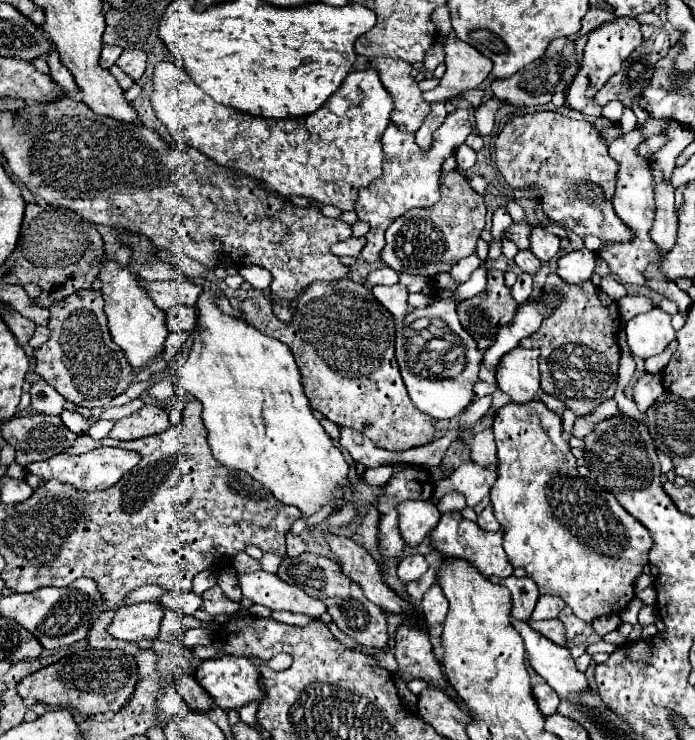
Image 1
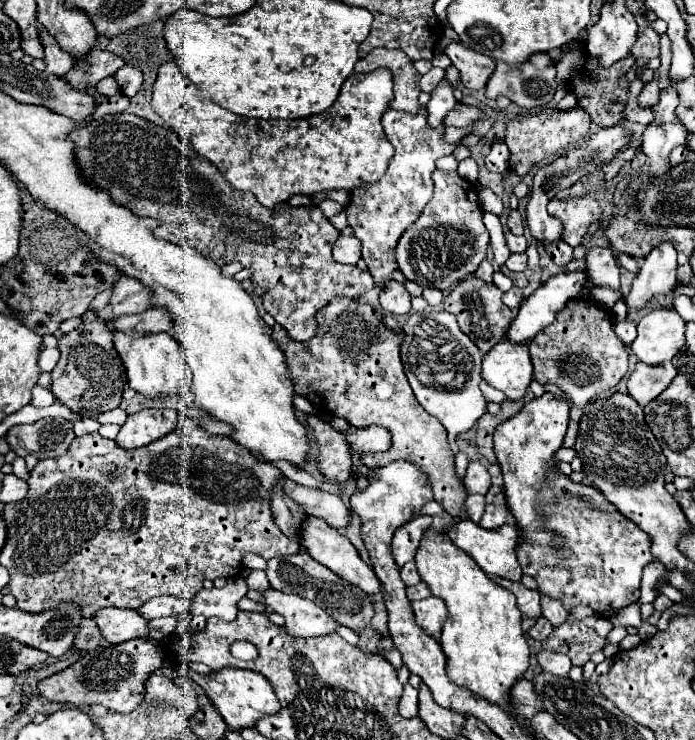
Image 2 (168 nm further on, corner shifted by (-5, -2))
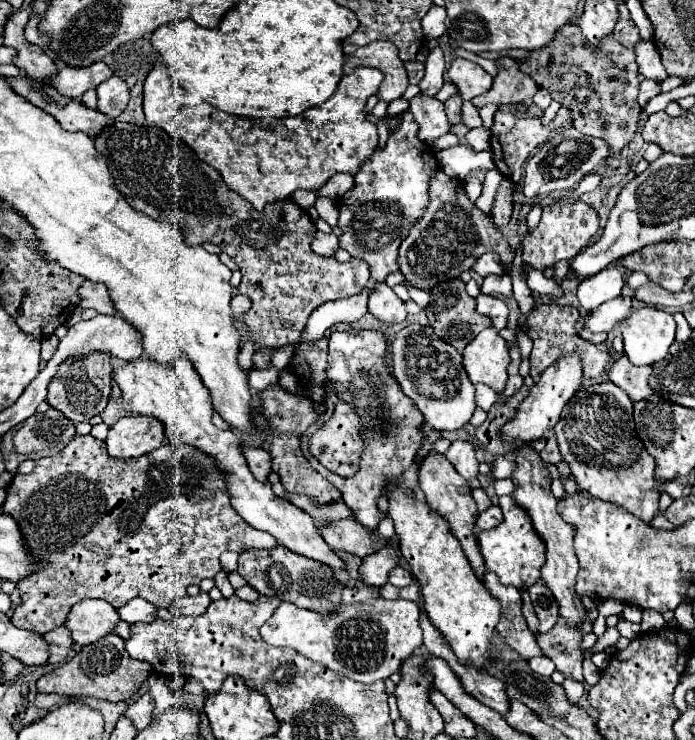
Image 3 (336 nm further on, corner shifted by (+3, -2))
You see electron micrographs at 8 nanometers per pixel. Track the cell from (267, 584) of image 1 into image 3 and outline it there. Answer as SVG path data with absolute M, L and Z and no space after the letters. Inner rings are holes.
M383 599L371 603L343 605L337 615L317 615L289 601L281 601L271 619L261 627L261 637L275 647L293 647L301 655L353 679L373 683L399 671L399 663L423 645L419 625L421 607L415 601Z

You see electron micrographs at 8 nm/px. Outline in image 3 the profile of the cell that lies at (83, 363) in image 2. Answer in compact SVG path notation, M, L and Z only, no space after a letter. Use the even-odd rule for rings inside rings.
M93 351L87 357L79 359L71 357L59 365L57 375L51 379L47 403L53 409L65 413L73 423L87 421L99 413L99 405L105 403L105 399L111 395L111 373L111 357L103 351Z

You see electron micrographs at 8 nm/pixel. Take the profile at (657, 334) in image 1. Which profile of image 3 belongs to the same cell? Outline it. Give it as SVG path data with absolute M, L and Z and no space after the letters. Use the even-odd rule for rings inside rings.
M659 307L637 309L621 323L625 355L633 365L653 365L675 343L675 319Z

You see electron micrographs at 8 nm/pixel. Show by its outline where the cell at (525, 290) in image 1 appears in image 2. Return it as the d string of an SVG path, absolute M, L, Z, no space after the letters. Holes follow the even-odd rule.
M513 285L513 287L503 295L503 303L505 303L509 309L517 309L517 307L521 305L521 299L523 299L521 289L515 287L515 285Z

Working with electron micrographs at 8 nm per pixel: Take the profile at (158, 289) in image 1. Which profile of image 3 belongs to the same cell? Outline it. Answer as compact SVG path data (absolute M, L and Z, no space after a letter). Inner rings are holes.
M85 281L81 285L81 291L79 291L79 305L81 307L91 307L95 309L97 313L107 313L107 315L113 315L117 309L109 297L109 291L103 283L93 283L93 281Z

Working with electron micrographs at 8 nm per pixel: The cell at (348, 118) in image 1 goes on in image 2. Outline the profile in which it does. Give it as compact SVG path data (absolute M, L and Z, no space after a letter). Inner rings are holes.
M167 61L161 65L161 71L157 75L151 105L153 111L157 111L157 115L161 115L161 119L171 125L199 155L207 157L233 187L241 191L251 191L265 207L273 209L277 203L287 201L293 195L315 195L329 189L351 191L363 183L377 183L387 171L389 159L393 157L393 145L389 143L389 139L385 139L385 131L381 127L381 117L387 111L391 99L391 75L385 69L377 69L365 75L347 77L337 101L319 115L293 121L247 119L215 105L215 101L211 101L201 89L197 89L189 81L189 77L177 67L175 61Z

